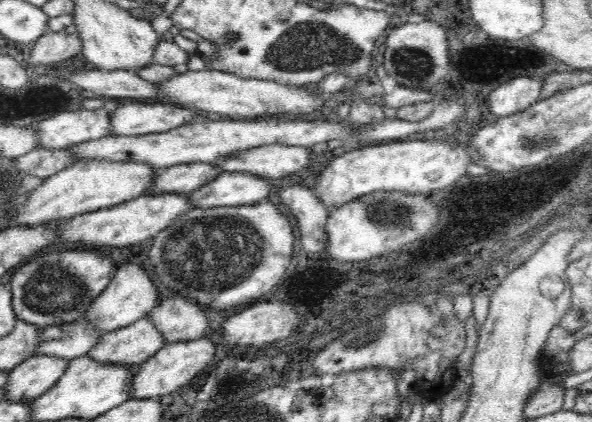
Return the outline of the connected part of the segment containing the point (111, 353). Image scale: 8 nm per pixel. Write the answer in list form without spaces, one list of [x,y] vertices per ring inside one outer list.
[[[146,315],[124,328],[103,333],[100,343],[88,352],[87,358],[103,364],[140,366],[166,344],[152,317]]]

